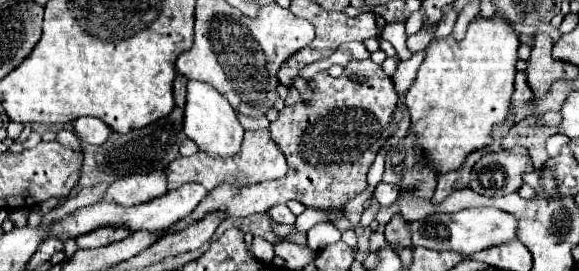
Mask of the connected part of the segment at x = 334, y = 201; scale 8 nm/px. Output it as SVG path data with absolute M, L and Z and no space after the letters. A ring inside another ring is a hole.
M364 59L352 61L338 79L330 77L328 73L318 75L310 81L310 87L314 89L312 103L298 101L284 107L278 121L270 125L270 135L282 149L290 167L286 177L246 185L242 189L228 183L218 185L218 189L212 189L202 199L202 205L198 205L198 209L194 209L194 213L190 213L190 217L186 217L186 221L182 221L174 233L186 229L186 225L194 225L194 221L202 221L206 213L218 213L218 209L226 209L226 217L248 217L254 213L264 213L270 207L290 199L314 209L342 207L368 187L366 173L374 163L376 153L390 137L386 127L392 121L398 101L392 79L382 71L380 65ZM352 73L358 75L358 81L348 79Z

